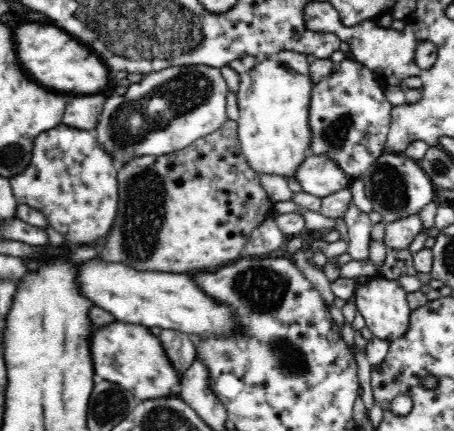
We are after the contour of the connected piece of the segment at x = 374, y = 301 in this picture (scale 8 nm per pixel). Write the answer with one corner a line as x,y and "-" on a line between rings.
379,276
361,280
356,287
354,304
358,313
366,320
366,326
370,328
374,337
393,342
406,335
412,311
408,306
407,293
399,285
398,280
388,280

